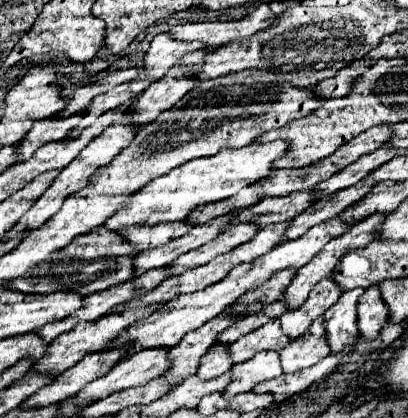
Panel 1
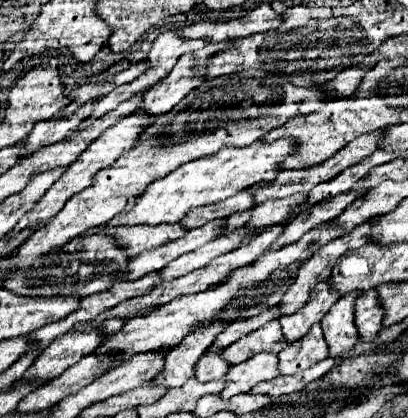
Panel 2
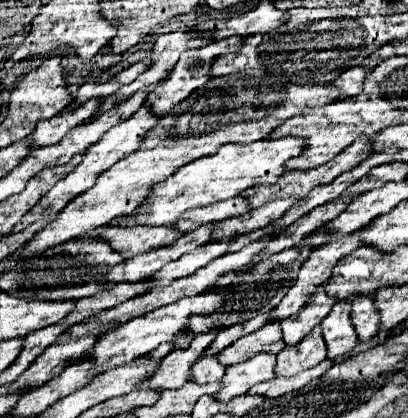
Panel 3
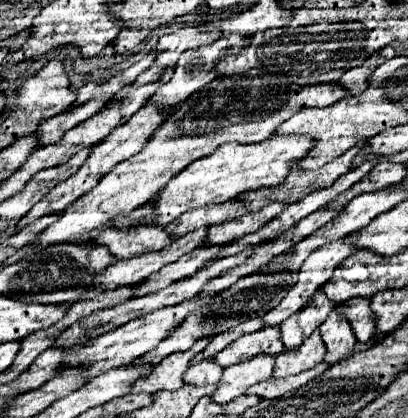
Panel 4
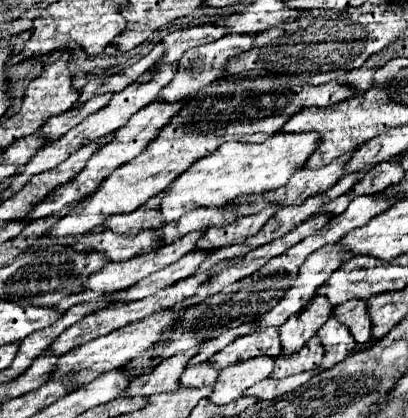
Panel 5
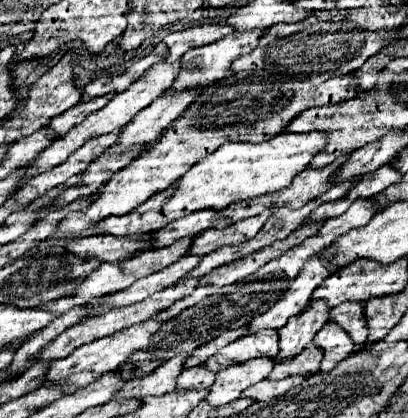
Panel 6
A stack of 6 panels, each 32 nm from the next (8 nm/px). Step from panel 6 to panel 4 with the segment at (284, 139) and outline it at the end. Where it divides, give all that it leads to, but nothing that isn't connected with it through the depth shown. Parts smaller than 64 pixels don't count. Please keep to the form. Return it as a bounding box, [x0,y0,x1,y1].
[154,134,314,226]

